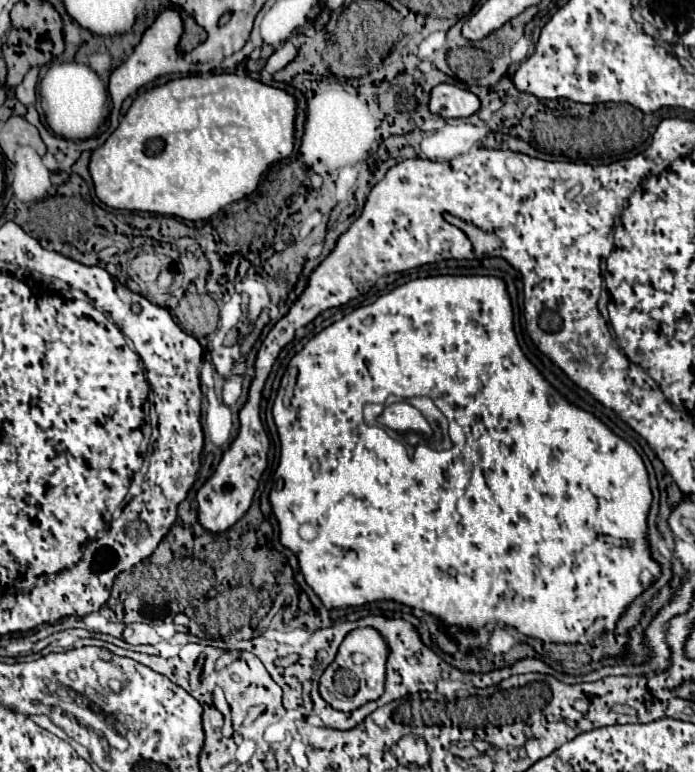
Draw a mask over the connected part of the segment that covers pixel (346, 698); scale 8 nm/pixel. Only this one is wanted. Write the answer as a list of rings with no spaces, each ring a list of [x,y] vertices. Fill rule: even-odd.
[[[359,627],[345,635],[335,661],[323,671],[319,691],[321,697],[337,711],[353,711],[369,701],[381,697],[385,687],[385,663],[389,657],[389,645],[383,635],[373,627]]]

